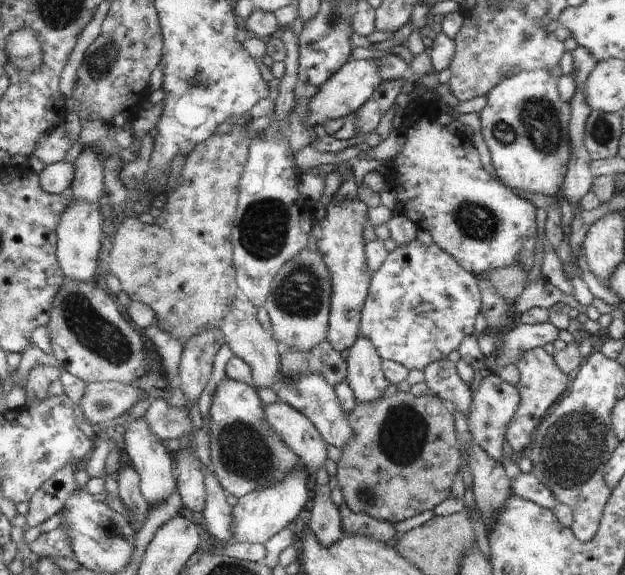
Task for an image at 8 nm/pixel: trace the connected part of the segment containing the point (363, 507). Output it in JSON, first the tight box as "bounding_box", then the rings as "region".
{"bounding_box":[336,392,461,524],"region":[[[397,392],[371,403],[358,403],[357,409],[348,413],[348,419],[354,434],[349,439],[349,446],[343,447],[336,478],[343,501],[357,515],[369,514],[373,519],[395,524],[445,503],[451,495],[457,469],[461,467],[461,453],[455,417],[439,395],[427,393],[417,397],[413,393]]]}

